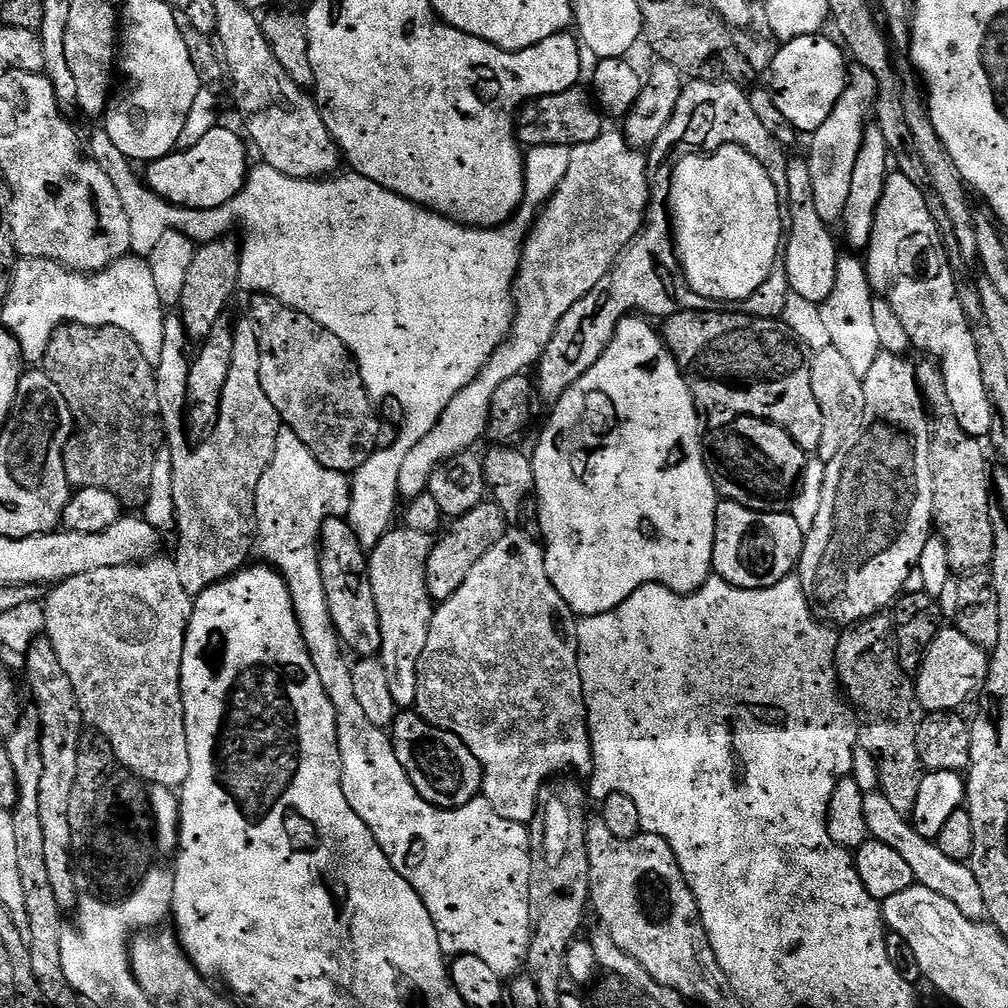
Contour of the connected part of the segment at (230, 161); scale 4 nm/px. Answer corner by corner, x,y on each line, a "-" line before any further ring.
223,126
214,127
210,134
205,134
196,145
174,151
160,160
151,161
147,165
148,188
163,200
169,200
171,204
177,204
180,208
210,210
230,202
248,181
250,171
250,148
245,137
237,132

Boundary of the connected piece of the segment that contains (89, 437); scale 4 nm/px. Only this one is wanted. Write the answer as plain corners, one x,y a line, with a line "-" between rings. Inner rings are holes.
64,324
50,338
48,349
42,361
42,371
48,375
50,382
54,382
54,386
58,386
60,397
66,402
66,406
72,415
72,423
74,425
72,436
68,439
64,447
64,465
66,466
66,478
69,485
73,489
93,488
94,490
107,490
109,494
114,494
114,498
118,498
118,502
125,509
139,509
148,494
150,474
154,472
154,466
158,462
158,456
156,456
156,424
158,428
158,420
152,417
152,404
154,408
154,405
157,403
153,361
144,357
142,350
138,350
138,342
134,342
134,338
130,338
130,334
126,334
121,328
115,328
114,326

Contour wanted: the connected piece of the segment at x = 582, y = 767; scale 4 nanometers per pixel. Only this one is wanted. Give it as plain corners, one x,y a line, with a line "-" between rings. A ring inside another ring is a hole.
508,530
502,538
498,538
498,542
494,542
494,546
490,546
490,550
486,550
486,554
482,554
482,558
478,558
478,562
474,566
474,570
470,570
470,574
466,574
466,582
462,582
462,586
458,586
458,590
449,598
443,601
433,611
432,621
430,622
430,634
426,638
426,650
422,650
422,658
418,658
418,670
416,677
418,678
418,694
416,695
415,711
419,712
427,724
432,724
435,728
441,728
447,732
453,732
458,738
462,738
462,742
474,754
474,758
478,758
478,762
484,769
484,787
482,789
483,799
490,802
490,806
494,806
494,810
498,810
498,814
502,814
502,818
510,818
510,822
518,822
519,824
531,825
533,818
536,817
536,810
540,803
540,792
549,780
559,777
561,774
580,774
576,772
584,772
584,774
592,771
592,739
590,738
590,730
588,729
588,711
586,710
586,702
582,694
582,678
580,677
580,667
578,666
578,638
576,637
577,617
570,610
570,606
564,604
564,599
558,594
558,590
554,590
554,586
550,582
550,578
546,574
546,562
544,561
544,549
539,543
536,544
524,532
516,532
520,530

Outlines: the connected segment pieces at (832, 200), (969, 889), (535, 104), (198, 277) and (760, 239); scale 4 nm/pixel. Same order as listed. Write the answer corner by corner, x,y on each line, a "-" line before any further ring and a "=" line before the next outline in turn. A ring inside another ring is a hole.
853,67
847,88
838,98
834,110
830,110
830,118
826,118
826,122
811,133
812,145
808,148
806,159
810,186
814,188
814,207
818,210
818,218
829,226
835,225
835,220
837,223
843,217
846,198
850,196
850,174
854,174
854,162
858,160
858,150
864,141
866,121
875,98
874,76
865,68
=
877,790
866,792
862,807
866,809
866,826
871,839
890,846
910,866
912,878
915,883
921,884
926,890
934,890
934,894
942,894
942,898
950,898
962,914
966,914
971,920
977,922
985,919
986,913
982,902
982,889
978,887
978,881
965,862
954,862
954,858
946,858
942,850
935,842
922,838
918,830
910,823
909,817
903,812
894,810
890,798
=
583,87
567,88
558,94
540,96
520,109
516,117
516,139
521,145
537,149
567,149
577,148
580,144
594,142
606,130
606,120
595,99
=
221,238
199,245
194,254
194,262
190,262
178,309
185,333
189,337
206,338
210,335
213,326
221,323
223,316
220,315
227,310
232,295
240,288
240,244
228,239
=
722,144
713,152
701,154
698,152
690,152
683,155
673,167
671,178
671,190
668,192
668,209
670,232
673,236
673,247
676,249
676,258
680,263
681,272
687,280
688,288
694,290
697,297
703,301
710,302
733,302
739,304
754,294
754,291
762,286
776,267
782,241
784,238
784,220
782,217
782,206
778,204
779,187
770,180
769,174
765,167
748,151
743,150
737,144

